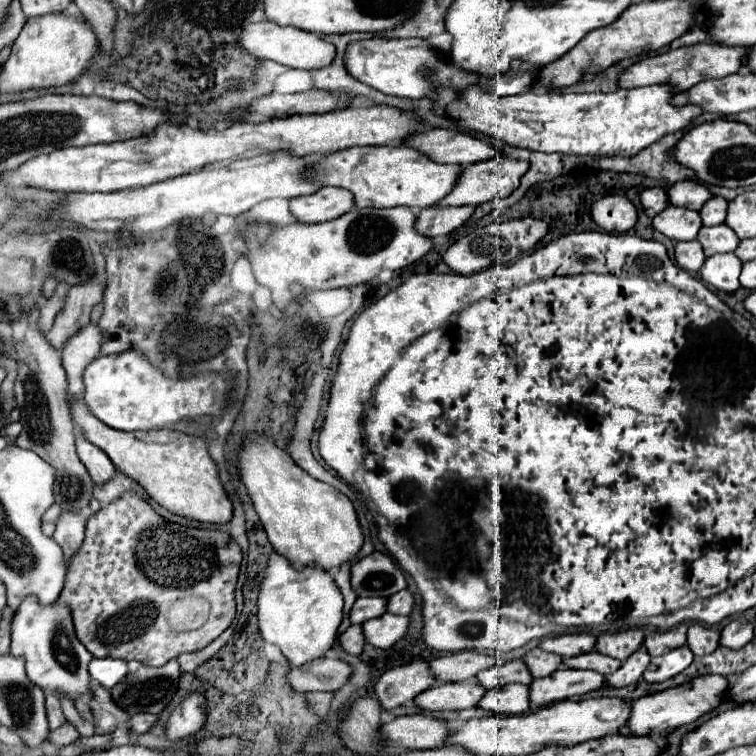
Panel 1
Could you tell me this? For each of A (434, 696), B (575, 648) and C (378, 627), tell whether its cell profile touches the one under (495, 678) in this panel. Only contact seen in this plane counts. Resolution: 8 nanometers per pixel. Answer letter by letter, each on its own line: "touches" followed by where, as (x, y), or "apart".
A: touches (480, 683)
B: apart
C: apart

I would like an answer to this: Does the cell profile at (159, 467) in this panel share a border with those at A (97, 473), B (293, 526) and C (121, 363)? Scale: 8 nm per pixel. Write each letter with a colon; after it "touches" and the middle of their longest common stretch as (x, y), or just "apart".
A: touches (99, 447)
B: apart
C: touches (98, 418)

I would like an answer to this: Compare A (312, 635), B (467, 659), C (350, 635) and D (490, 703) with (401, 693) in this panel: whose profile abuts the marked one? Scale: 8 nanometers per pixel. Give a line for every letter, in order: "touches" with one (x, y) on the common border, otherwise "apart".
A: apart
B: touches (431, 672)
C: apart
D: apart

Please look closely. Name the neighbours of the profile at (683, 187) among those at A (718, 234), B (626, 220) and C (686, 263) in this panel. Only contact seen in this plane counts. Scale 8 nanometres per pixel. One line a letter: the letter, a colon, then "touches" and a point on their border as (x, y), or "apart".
A: apart
B: apart
C: apart

